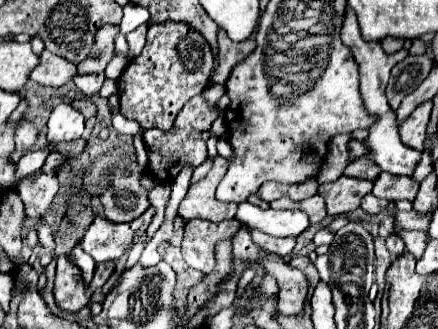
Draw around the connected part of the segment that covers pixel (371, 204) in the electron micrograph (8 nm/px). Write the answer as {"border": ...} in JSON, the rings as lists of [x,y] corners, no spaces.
{"border":[[[369,193],[363,198],[361,207],[369,214],[378,214],[386,208],[386,204],[388,204],[388,201],[381,201],[374,197],[372,193]]]}

